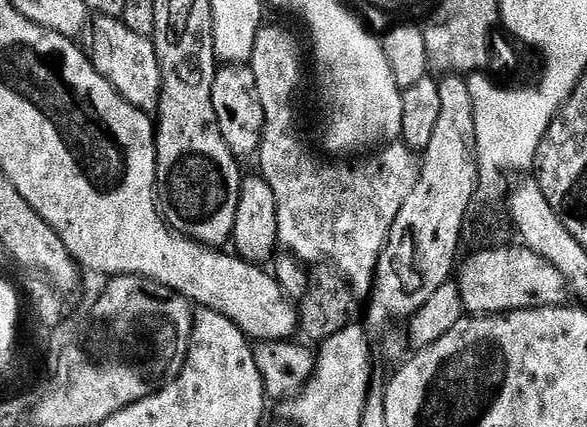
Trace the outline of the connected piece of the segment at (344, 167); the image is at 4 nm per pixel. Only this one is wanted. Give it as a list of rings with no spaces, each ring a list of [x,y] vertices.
[[[273,24],[262,26],[255,38],[250,68],[255,74],[259,98],[264,112],[263,138],[261,139],[261,175],[275,190],[277,204],[277,238],[280,247],[290,256],[309,266],[328,262],[336,268],[358,297],[368,297],[373,290],[377,273],[377,260],[385,249],[391,226],[403,210],[403,202],[419,182],[422,157],[404,142],[386,144],[368,158],[349,158],[344,162],[330,162],[313,154],[302,142],[297,130],[295,98],[301,84],[301,44],[285,28]]]

